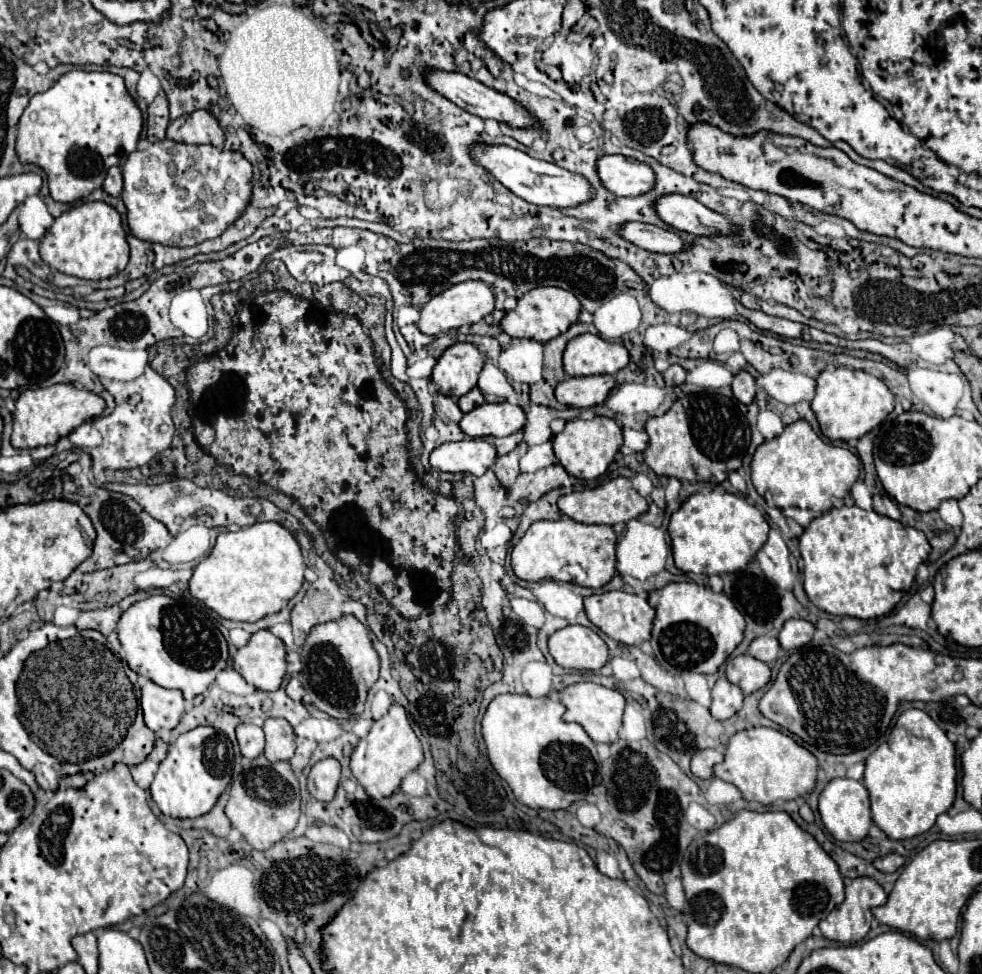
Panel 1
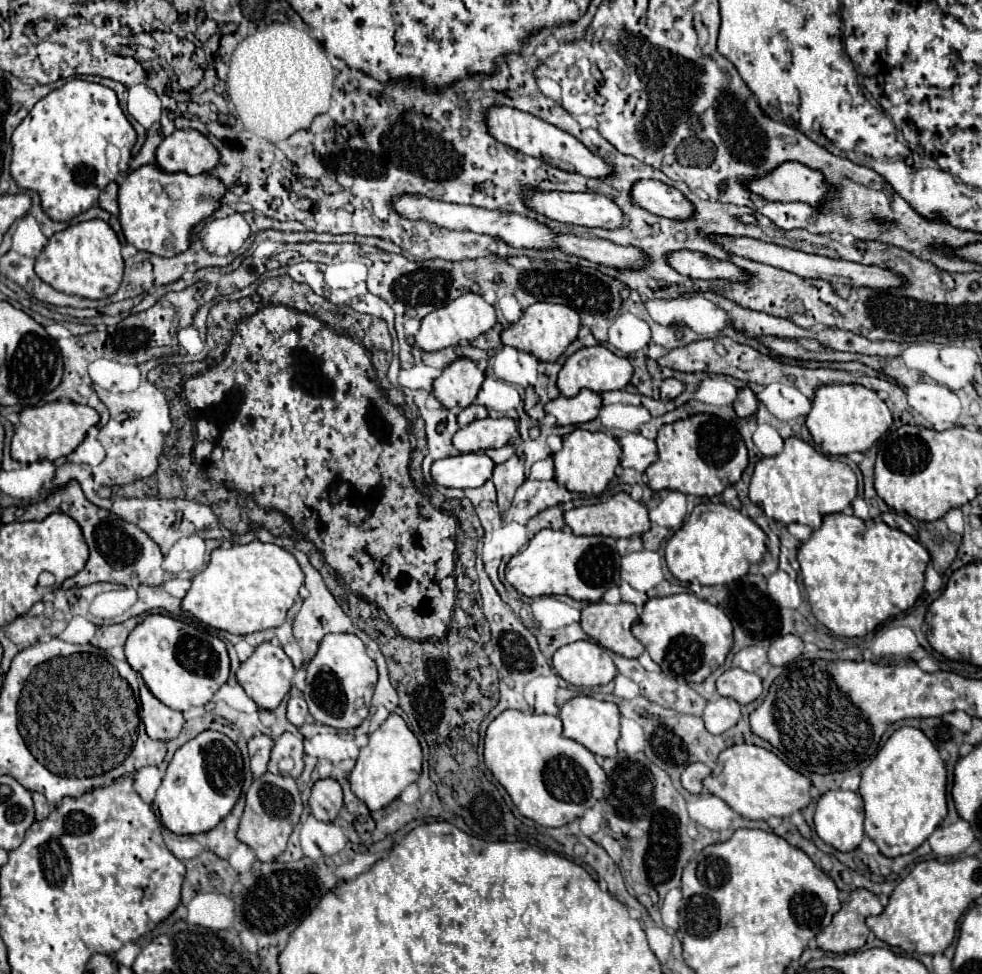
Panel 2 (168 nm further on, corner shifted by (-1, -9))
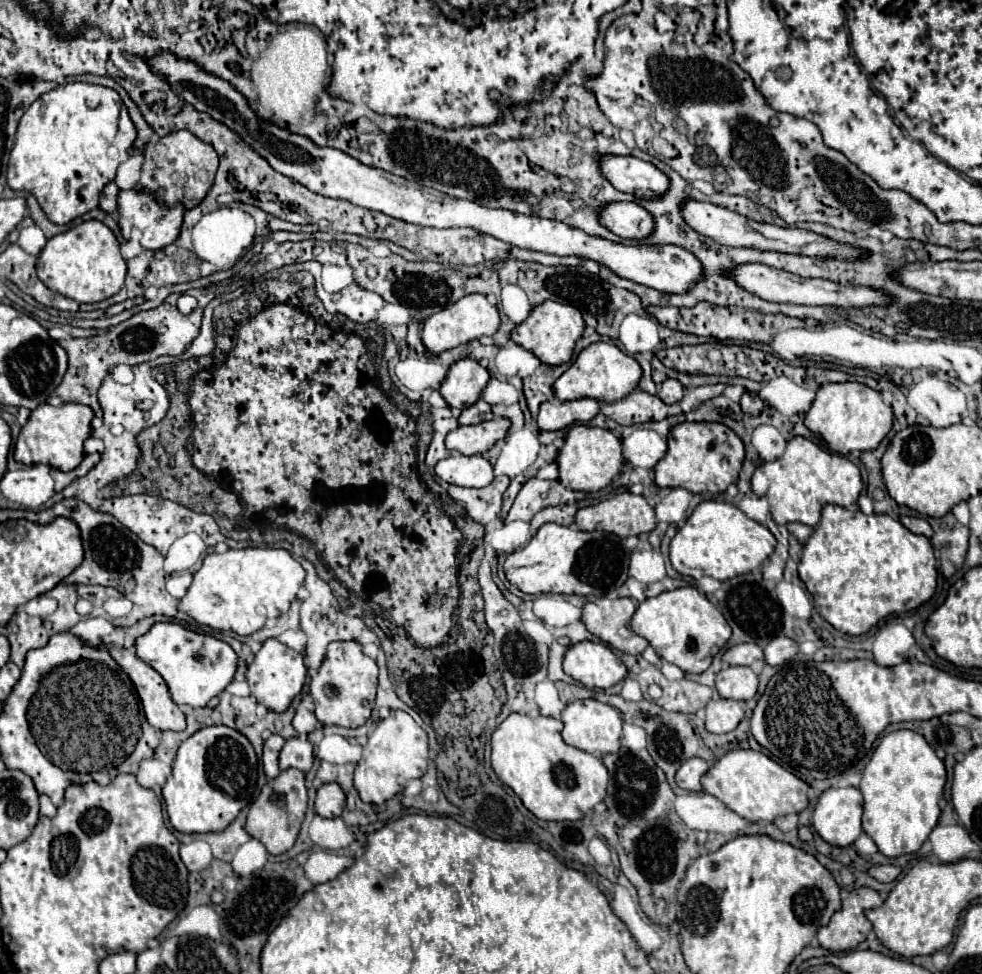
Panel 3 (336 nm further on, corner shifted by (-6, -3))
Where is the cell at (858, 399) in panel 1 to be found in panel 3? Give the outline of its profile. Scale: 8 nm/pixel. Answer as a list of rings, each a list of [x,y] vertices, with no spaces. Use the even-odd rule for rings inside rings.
[[[826,383],[818,389],[804,425],[822,439],[830,451],[848,455],[852,451],[876,449],[892,429],[892,421],[892,407],[884,405],[878,391],[862,383]]]

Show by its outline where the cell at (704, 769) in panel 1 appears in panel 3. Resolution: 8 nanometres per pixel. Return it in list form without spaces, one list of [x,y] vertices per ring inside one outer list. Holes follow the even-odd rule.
[[[688,759],[676,771],[676,785],[686,791],[700,791],[700,779],[708,771],[708,763],[704,759]]]

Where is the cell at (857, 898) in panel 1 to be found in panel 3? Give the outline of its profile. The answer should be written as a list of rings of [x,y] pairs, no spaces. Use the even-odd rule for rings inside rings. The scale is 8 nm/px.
[[[870,887],[850,891],[850,895],[842,901],[842,909],[832,915],[826,927],[818,929],[820,947],[830,953],[856,949],[872,931],[872,923],[866,919],[864,911],[880,905],[880,895]]]

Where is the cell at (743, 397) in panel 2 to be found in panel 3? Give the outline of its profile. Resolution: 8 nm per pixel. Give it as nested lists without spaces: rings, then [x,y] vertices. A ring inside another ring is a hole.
[[[746,391],[746,393],[742,395],[740,407],[742,407],[744,413],[748,413],[748,415],[752,415],[752,417],[758,417],[758,415],[762,413],[762,409],[764,409],[764,403],[762,403],[762,399],[760,399],[756,393],[748,393],[748,391]]]

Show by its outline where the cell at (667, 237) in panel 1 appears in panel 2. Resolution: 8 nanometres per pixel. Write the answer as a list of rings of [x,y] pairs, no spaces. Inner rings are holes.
[[[681,251],[681,253],[669,253],[667,263],[681,275],[687,275],[691,279],[731,279],[731,281],[745,281],[747,277],[739,267],[735,267],[731,261],[719,261],[715,257],[709,257],[705,253],[697,251]]]

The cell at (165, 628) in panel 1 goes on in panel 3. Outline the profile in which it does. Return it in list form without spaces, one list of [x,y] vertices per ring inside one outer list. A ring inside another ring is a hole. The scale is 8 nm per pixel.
[[[156,623],[146,635],[138,637],[136,655],[164,677],[176,705],[204,707],[226,689],[236,673],[236,653],[228,643],[194,633],[176,623]]]

